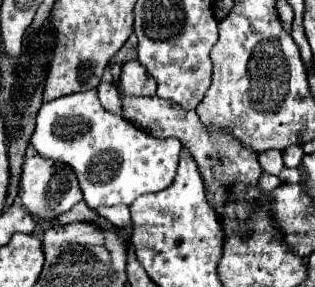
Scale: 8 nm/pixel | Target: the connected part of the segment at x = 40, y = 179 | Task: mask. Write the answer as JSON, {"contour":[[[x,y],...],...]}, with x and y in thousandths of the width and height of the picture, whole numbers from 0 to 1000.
{"contour":[[[102,537],[83,551],[70,578],[70,718],[83,718],[83,732],[108,760],[127,753],[133,767],[165,767],[171,746],[222,732],[254,697],[260,697],[260,655],[248,641],[241,599],[216,571],[171,564],[127,537]]]}

